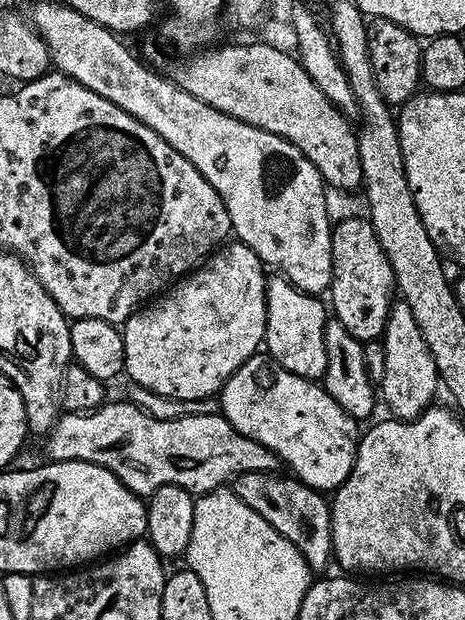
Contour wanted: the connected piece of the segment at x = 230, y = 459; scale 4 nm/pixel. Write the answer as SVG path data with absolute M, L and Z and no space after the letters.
M125 401L125 403L111 403L107 402L103 407L99 407L87 413L68 413L65 414L64 422L57 424L54 431L60 435L60 441L52 437L52 440L56 442L56 453L64 453L64 461L72 461L72 453L79 453L77 461L90 461L94 465L103 465L105 469L110 470L111 473L115 473L116 477L122 482L122 484L129 489L132 493L138 497L150 499L156 494L157 489L161 489L164 485L178 485L181 489L188 490L189 493L196 495L207 495L220 485L223 481L231 482L233 479L239 477L243 473L271 473L275 474L281 468L282 463L277 457L268 449L262 447L257 441L250 440L248 437L241 435L239 431L232 428L232 424L229 423L223 415L216 415L216 417L190 417L191 415L183 415L175 420L157 420L156 417L149 415L143 411L139 406L131 401Z

